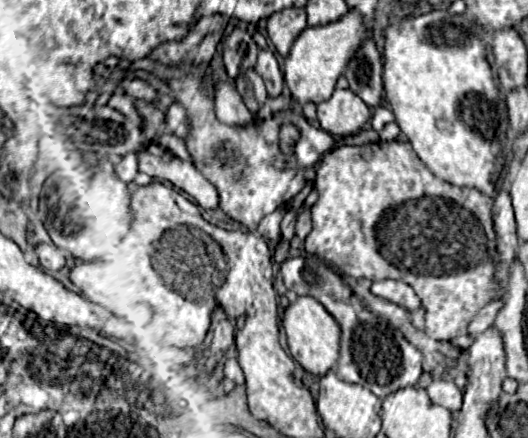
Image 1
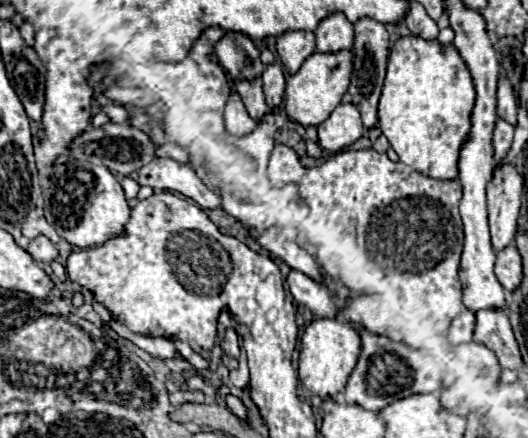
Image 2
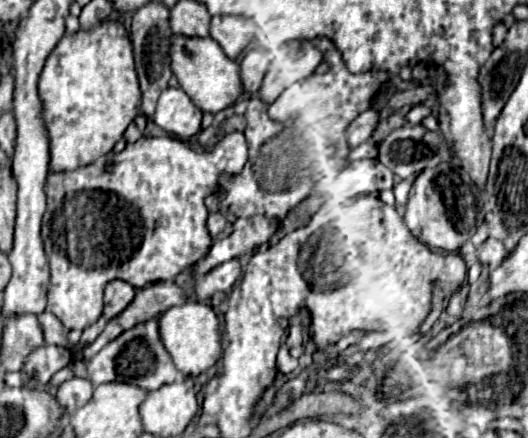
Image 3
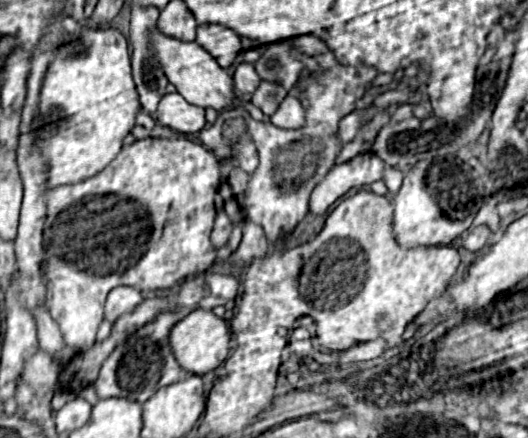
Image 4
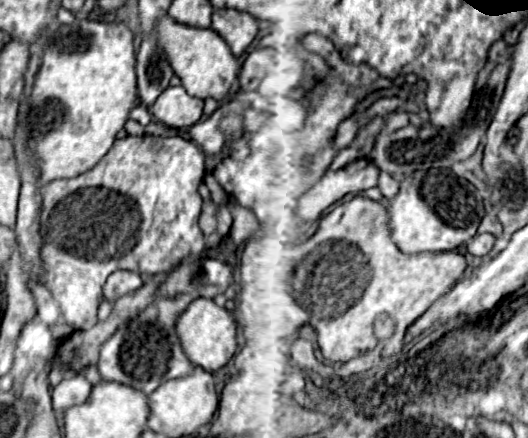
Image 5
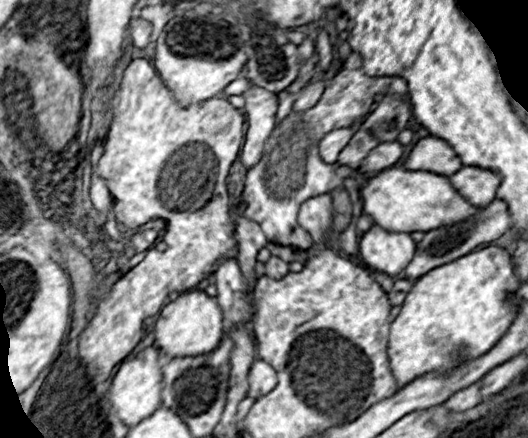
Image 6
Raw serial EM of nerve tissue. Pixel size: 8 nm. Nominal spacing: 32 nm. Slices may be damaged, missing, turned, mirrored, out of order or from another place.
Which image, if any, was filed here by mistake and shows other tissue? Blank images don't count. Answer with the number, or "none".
none

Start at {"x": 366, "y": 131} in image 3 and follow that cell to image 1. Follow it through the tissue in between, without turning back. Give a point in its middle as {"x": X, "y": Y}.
{"x": 178, "y": 121}

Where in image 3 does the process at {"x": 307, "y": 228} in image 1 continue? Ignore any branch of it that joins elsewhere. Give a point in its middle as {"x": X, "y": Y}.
{"x": 216, "y": 222}

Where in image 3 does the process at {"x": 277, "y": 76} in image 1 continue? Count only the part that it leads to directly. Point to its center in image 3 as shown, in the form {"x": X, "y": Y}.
{"x": 253, "y": 65}

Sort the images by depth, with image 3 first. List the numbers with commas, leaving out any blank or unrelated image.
3, 2, 6, 4, 5, 1

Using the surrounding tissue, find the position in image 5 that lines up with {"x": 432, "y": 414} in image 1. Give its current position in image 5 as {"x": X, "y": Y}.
{"x": 85, "y": 412}

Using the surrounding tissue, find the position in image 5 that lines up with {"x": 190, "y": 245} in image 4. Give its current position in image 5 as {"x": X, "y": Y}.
{"x": 181, "y": 231}

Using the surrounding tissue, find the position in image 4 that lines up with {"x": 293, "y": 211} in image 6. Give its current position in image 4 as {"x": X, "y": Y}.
{"x": 257, "y": 174}

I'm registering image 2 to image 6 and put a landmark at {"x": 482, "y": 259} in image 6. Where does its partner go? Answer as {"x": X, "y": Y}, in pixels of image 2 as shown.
{"x": 399, "y": 59}

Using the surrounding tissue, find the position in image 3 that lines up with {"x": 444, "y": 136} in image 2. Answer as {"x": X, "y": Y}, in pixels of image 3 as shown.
{"x": 65, "y": 126}

